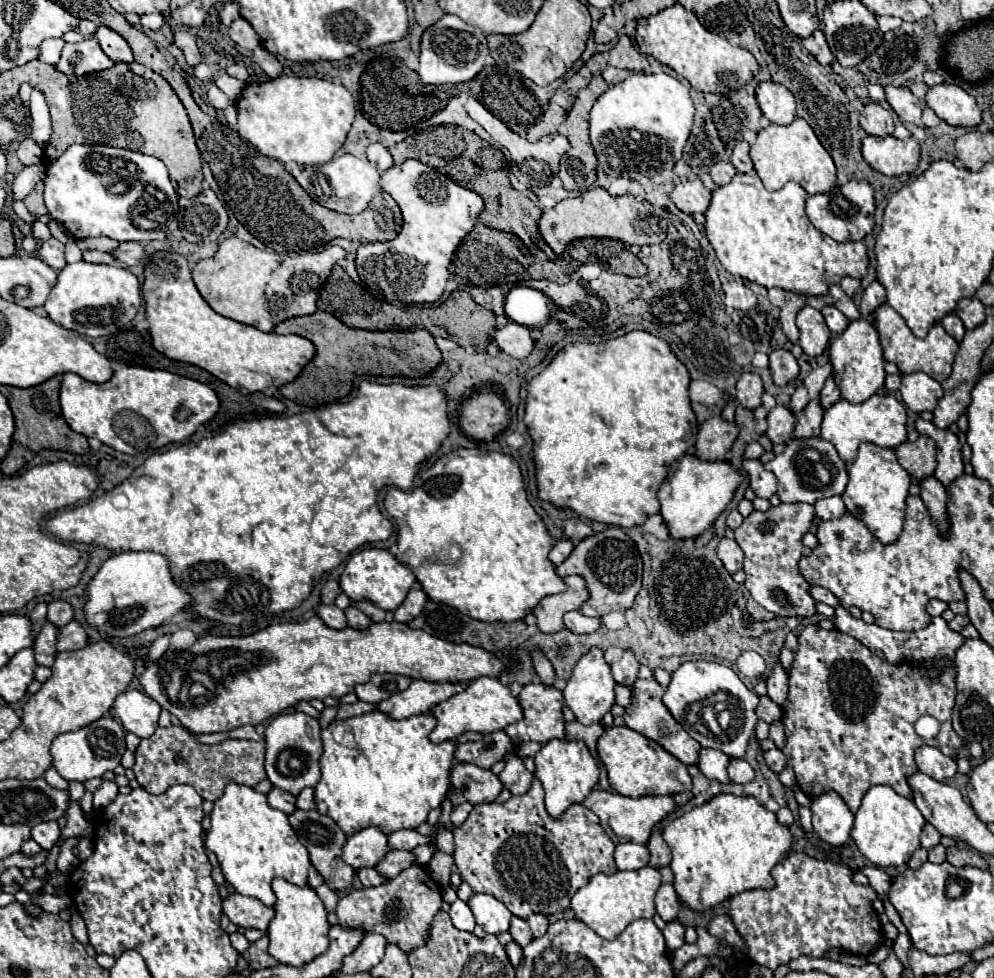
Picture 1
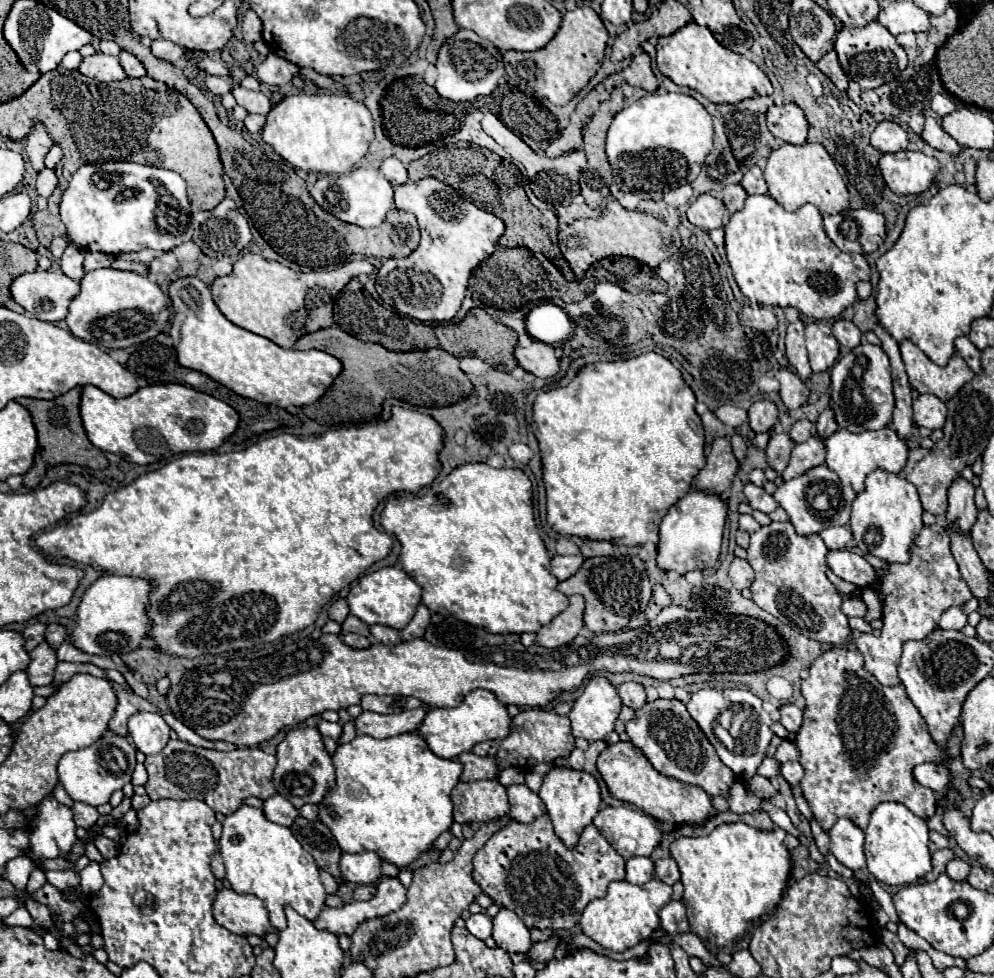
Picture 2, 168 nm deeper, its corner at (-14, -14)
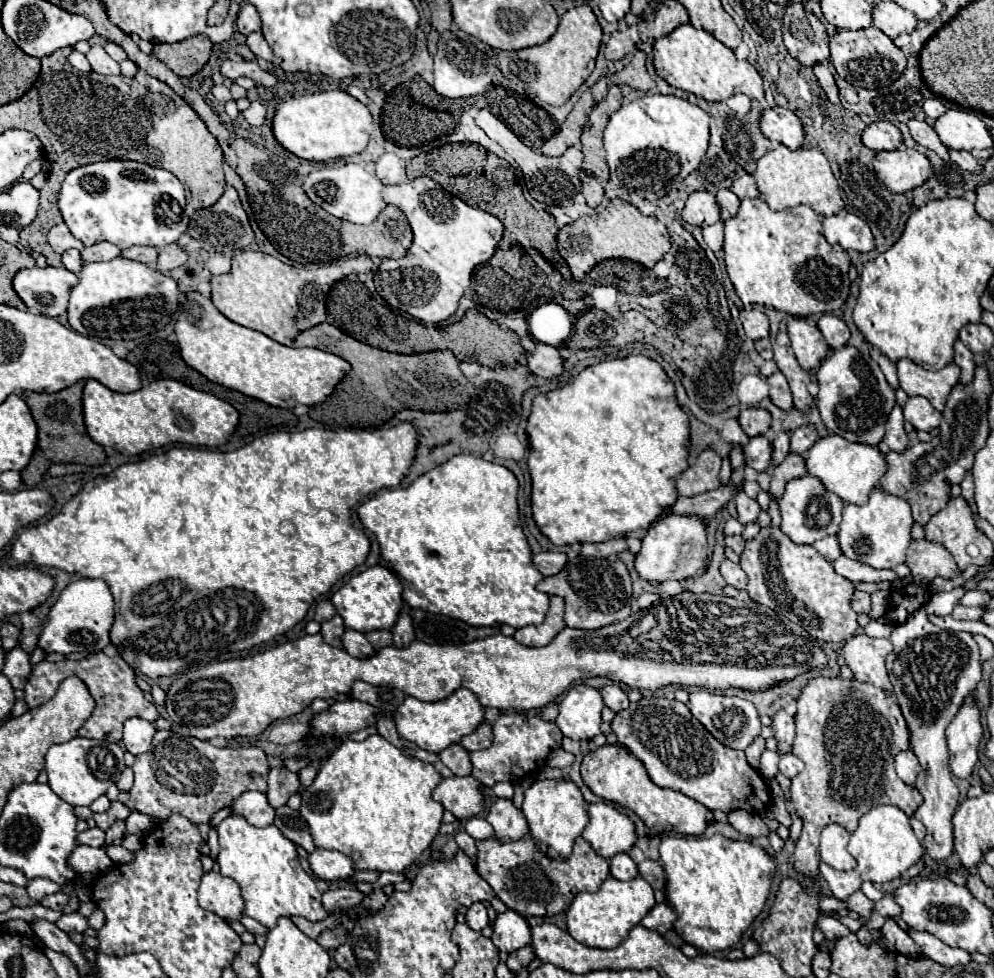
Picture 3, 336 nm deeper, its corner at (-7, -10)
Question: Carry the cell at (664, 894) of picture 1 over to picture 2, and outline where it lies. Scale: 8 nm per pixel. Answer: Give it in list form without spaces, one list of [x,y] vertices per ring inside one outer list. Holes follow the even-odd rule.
[[[668,902],[662,910],[660,910],[660,928],[666,930],[668,934],[682,934],[690,930],[688,918],[686,918],[686,908],[682,902]]]

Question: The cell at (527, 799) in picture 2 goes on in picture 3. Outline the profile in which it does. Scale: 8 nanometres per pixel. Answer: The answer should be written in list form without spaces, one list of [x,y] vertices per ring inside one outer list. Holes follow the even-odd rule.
[[[497,798],[489,806],[487,822],[493,826],[495,836],[499,840],[519,840],[529,832],[525,814],[513,804],[513,800],[507,798]]]

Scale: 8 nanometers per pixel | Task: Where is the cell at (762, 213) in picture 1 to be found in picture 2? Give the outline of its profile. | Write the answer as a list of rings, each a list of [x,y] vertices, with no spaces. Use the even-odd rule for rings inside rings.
[[[766,194],[748,196],[744,210],[730,216],[724,232],[726,256],[734,272],[736,284],[752,304],[768,304],[780,308],[792,306],[816,320],[838,318],[848,306],[856,302],[856,284],[860,280],[870,280],[870,268],[866,258],[862,254],[846,254],[834,246],[834,242],[824,232],[820,210],[814,204],[804,204],[796,212],[786,212],[780,204],[776,204],[774,198]]]

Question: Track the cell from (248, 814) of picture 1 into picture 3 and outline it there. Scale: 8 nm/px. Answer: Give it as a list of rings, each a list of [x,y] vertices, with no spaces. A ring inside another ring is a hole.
[[[229,816],[219,826],[219,868],[223,876],[233,878],[245,900],[245,916],[251,916],[273,928],[279,916],[303,916],[307,920],[323,920],[327,910],[321,904],[321,892],[315,880],[301,868],[297,846],[285,838],[275,826],[255,828],[243,816]]]

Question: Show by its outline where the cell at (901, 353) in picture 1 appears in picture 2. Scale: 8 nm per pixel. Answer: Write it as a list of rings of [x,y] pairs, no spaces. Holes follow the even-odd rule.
[[[904,340],[900,344],[900,354],[906,366],[910,386],[920,394],[934,394],[940,400],[950,400],[966,382],[974,378],[960,354],[954,354],[948,366],[936,366],[916,344]]]

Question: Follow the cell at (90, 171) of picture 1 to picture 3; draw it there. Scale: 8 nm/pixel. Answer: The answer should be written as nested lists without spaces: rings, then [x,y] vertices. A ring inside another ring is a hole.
[[[103,160],[71,170],[61,184],[59,210],[71,234],[85,246],[111,242],[119,250],[131,246],[163,248],[177,242],[189,226],[185,190],[177,176],[131,160]]]

